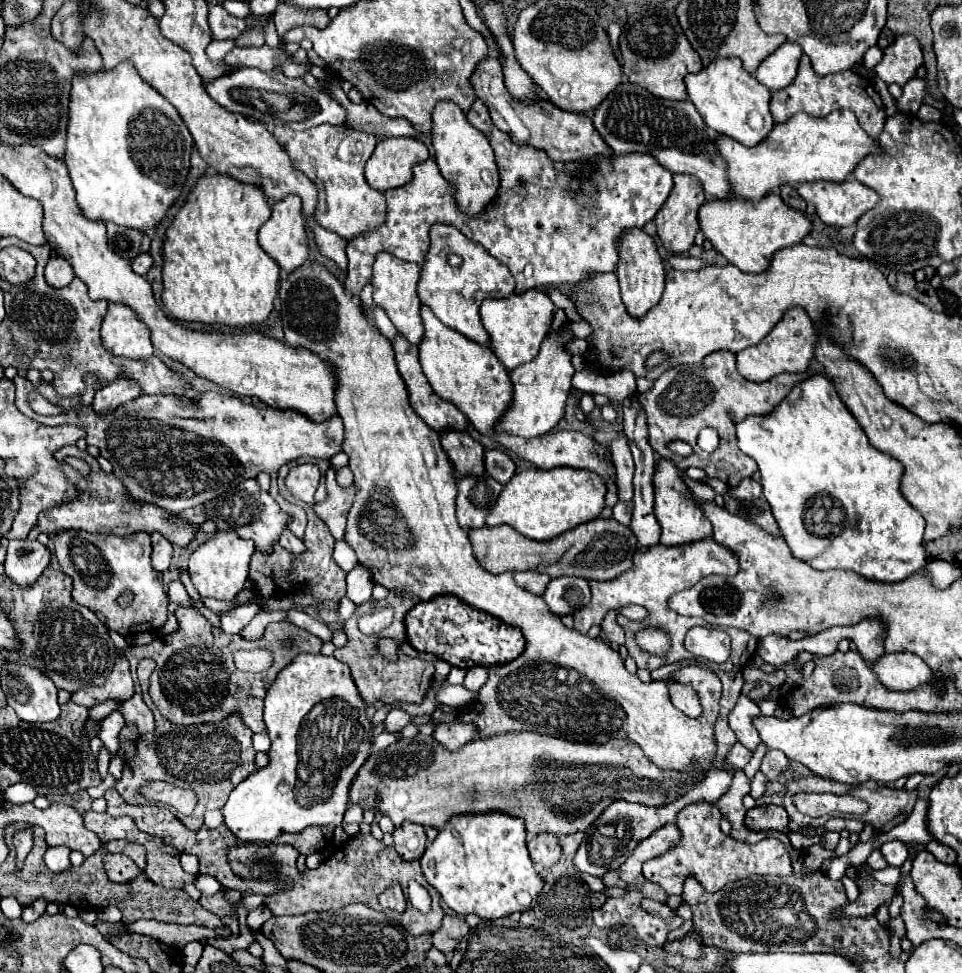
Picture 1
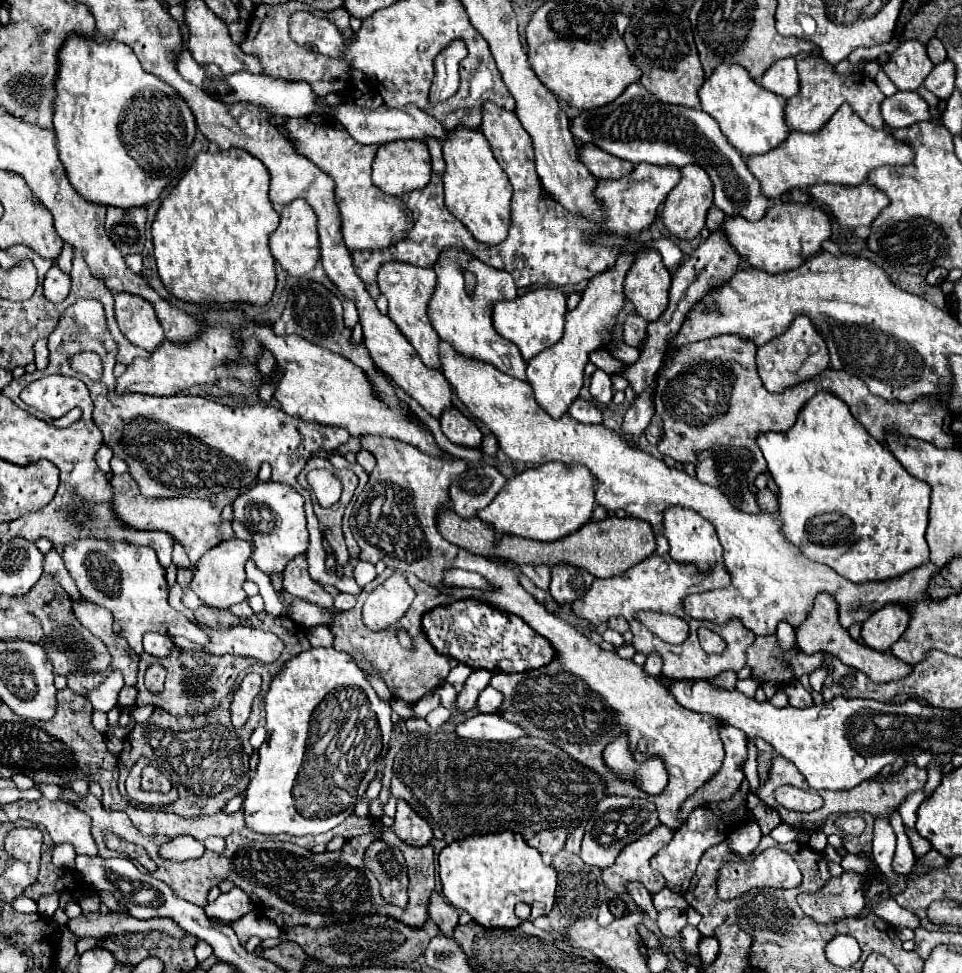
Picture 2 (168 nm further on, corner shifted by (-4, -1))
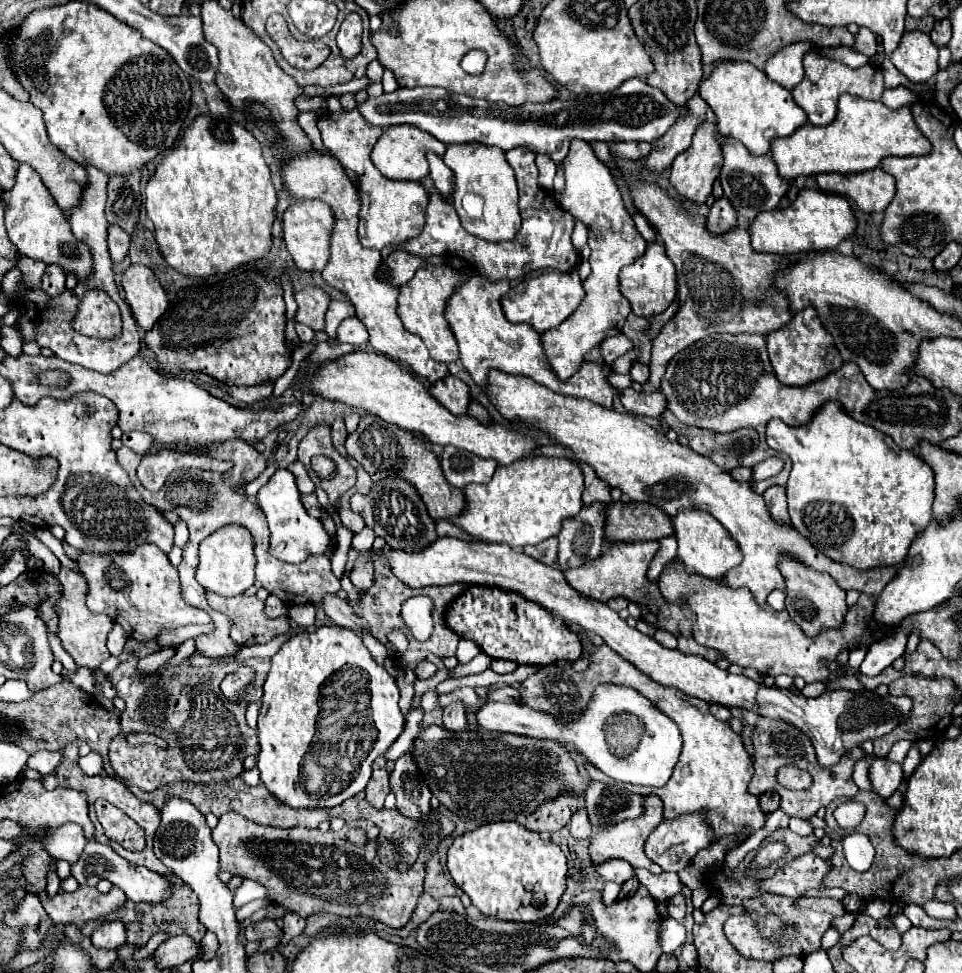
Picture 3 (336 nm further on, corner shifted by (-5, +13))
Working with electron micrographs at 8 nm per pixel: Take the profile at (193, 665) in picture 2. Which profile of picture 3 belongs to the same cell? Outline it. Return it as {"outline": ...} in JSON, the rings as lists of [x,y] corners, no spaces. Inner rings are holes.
{"outline":[[[207,592],[206,598],[209,605],[216,611],[234,616],[232,622],[232,640],[238,646],[246,644],[258,644],[260,636],[264,636],[264,642],[270,642],[274,636],[288,632],[290,624],[288,618],[276,618],[270,620],[264,614],[264,602],[256,596],[234,596],[224,598],[214,592]]]}

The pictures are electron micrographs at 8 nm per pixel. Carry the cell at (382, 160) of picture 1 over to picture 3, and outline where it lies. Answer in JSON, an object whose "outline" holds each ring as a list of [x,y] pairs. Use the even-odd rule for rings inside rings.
{"outline":[[[398,124],[394,128],[384,128],[382,136],[374,144],[372,150],[372,162],[374,166],[386,176],[386,178],[396,178],[396,180],[422,180],[428,176],[428,162],[426,162],[426,152],[432,150],[436,156],[444,156],[446,144],[440,140],[434,140],[428,132],[422,132],[414,126]]]}

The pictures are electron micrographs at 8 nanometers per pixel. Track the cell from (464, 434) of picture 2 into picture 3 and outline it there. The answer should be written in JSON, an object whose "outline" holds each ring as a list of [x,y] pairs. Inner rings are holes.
{"outline":[[[446,376],[446,380],[438,380],[438,384],[430,386],[430,394],[440,404],[444,404],[452,414],[466,414],[470,392],[462,380],[454,376]]]}

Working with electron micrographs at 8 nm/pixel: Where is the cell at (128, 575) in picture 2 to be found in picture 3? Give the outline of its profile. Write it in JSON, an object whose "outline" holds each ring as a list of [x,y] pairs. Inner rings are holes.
{"outline":[[[144,544],[134,552],[120,554],[80,554],[80,570],[88,582],[88,608],[102,612],[118,622],[128,636],[138,642],[156,640],[162,630],[174,630],[186,624],[208,624],[208,612],[188,606],[180,596],[178,570],[170,564],[168,556],[154,544]]]}

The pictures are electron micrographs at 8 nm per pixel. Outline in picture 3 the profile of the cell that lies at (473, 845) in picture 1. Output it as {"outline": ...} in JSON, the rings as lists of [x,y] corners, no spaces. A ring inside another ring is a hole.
{"outline":[[[494,822],[458,836],[448,848],[448,870],[458,888],[470,896],[472,904],[486,918],[500,918],[512,922],[536,922],[550,916],[566,890],[568,876],[564,852],[554,842],[542,840],[540,834],[526,830],[516,822]]]}

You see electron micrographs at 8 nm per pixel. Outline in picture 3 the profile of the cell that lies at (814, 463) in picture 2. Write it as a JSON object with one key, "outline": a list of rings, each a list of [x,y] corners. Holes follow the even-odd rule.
{"outline":[[[838,402],[826,404],[806,426],[792,428],[778,418],[770,420],[766,438],[772,450],[788,454],[792,460],[792,472],[786,484],[792,526],[806,536],[818,552],[824,552],[834,562],[842,562],[858,570],[900,566],[906,560],[914,536],[932,522],[932,468],[916,452],[898,448],[884,432],[850,418]]]}

